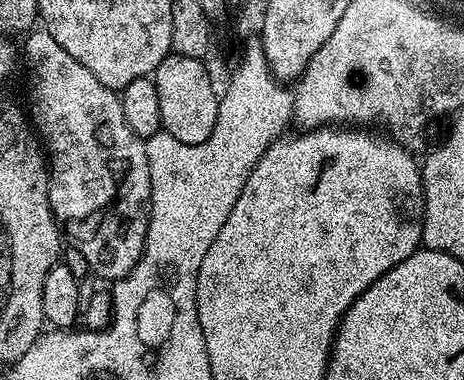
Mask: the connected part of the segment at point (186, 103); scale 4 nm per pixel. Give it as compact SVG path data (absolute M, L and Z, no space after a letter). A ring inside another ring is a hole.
M170 52L151 76L159 92L161 130L183 140L183 144L203 144L215 128L219 90L213 87L213 78L204 65L202 59Z

